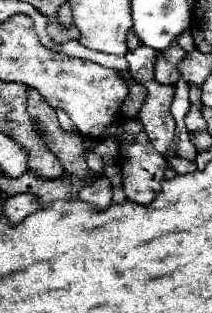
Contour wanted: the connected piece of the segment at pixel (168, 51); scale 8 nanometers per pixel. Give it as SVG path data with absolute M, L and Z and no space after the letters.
M172 41L164 51L156 51L156 67L154 75L156 81L162 85L176 85L178 81L178 63L186 57L186 51L178 45L178 41Z

